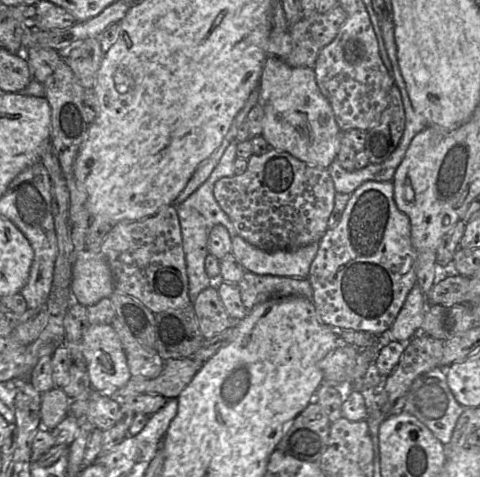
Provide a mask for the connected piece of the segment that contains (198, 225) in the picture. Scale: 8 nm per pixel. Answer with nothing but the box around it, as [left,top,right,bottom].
[176,141,238,303]

